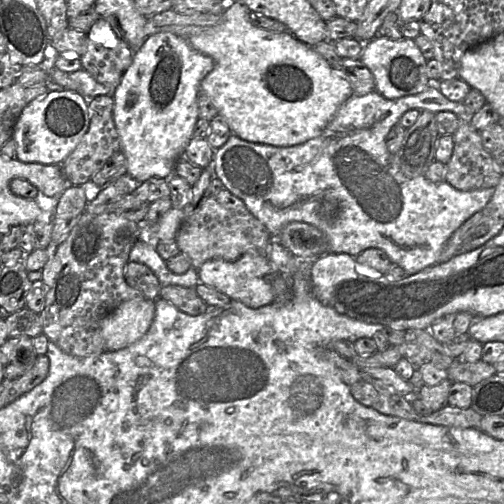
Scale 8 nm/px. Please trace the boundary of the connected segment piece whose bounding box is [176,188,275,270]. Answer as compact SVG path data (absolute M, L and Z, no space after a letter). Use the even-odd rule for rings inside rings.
M225 188L207 196L188 217L184 218L176 236L180 252L190 259L192 267L196 270L211 259L234 261L247 253L265 255L272 239L275 238L248 210L244 202Z

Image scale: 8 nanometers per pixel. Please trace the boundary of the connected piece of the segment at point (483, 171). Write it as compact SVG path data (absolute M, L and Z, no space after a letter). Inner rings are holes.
M469 118L460 119L459 126L452 137L454 150L450 160L446 163L445 182L461 191L495 188L499 184L502 174L498 172L493 156L484 148L480 131L470 124Z

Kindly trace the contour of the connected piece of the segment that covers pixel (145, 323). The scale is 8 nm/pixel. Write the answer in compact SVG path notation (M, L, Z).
M144 296L119 304L99 324L105 352L119 351L136 342L147 332L154 316L155 302Z

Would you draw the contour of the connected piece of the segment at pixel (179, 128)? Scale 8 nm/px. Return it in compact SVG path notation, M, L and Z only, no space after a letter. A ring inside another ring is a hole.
M158 32L145 39L112 95L115 127L127 160L127 174L132 178L143 182L151 177L169 178L173 175L176 161L193 137L199 118L197 96L201 81L213 67L214 60L195 50L184 37L171 32Z

